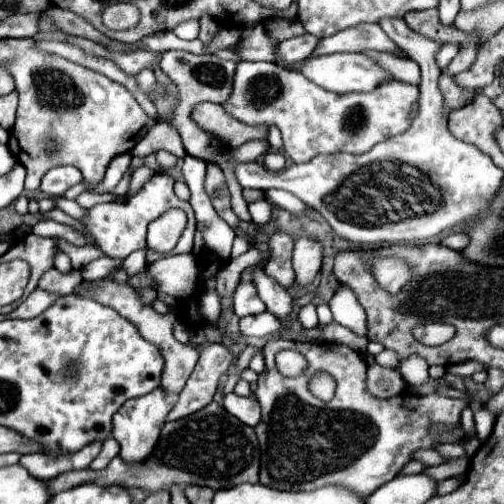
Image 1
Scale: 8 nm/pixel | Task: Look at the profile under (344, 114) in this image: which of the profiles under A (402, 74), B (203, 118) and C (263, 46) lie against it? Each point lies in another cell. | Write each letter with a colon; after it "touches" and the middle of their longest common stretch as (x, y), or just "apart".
A: touches (406, 82)
B: touches (240, 120)
C: touches (258, 60)

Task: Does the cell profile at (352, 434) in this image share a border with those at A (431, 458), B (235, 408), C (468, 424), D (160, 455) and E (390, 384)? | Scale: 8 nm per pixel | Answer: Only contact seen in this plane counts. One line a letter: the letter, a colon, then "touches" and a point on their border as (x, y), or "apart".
A: touches (422, 450)
B: touches (261, 409)
C: touches (460, 415)
D: touches (259, 453)
E: touches (373, 395)

